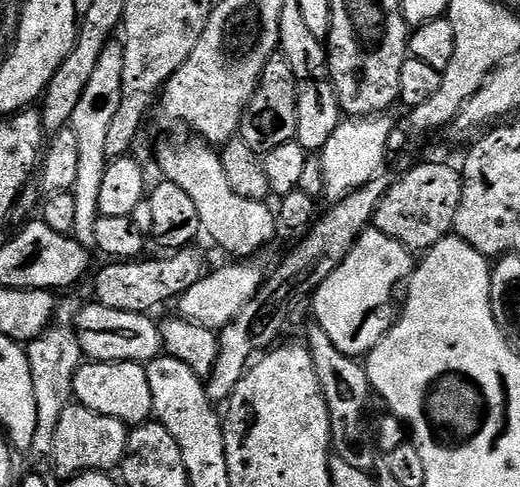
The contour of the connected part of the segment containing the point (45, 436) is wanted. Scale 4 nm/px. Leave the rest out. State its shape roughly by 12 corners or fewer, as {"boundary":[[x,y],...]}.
{"boundary":[[69,298],[25,350],[37,402],[29,448],[50,455],[83,362]]}

